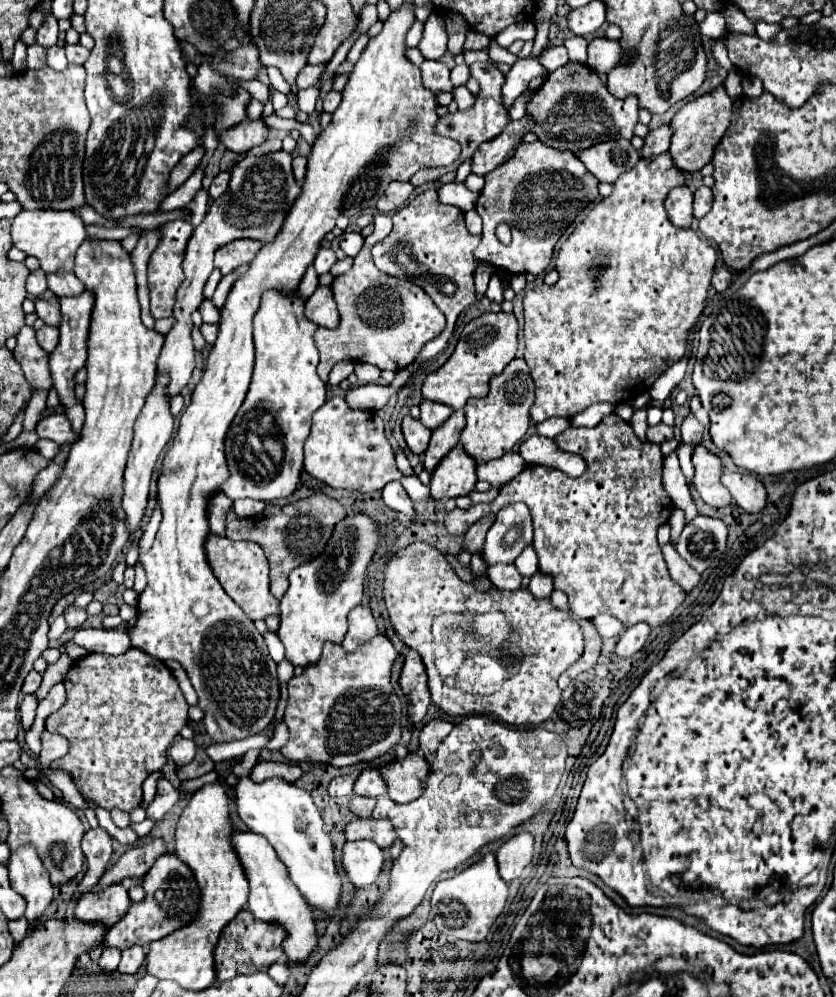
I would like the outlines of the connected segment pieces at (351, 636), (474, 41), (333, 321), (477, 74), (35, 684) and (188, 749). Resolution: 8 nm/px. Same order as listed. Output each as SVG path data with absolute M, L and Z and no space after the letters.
M357 605L351 613L349 613L349 631L345 635L343 641L343 649L345 651L355 651L357 645L363 645L365 641L373 639L379 631L377 631L377 623L375 617L371 615L369 607Z
M470 30L466 36L463 46L463 51L467 50L482 50L489 45L490 38L477 31Z
M331 287L315 289L315 293L305 303L305 317L319 327L333 329L339 325L339 313L337 313L337 305L331 293Z
M475 63L471 65L471 75L479 81L481 85L481 91L479 91L479 97L475 101L475 105L471 109L465 109L465 111L457 111L453 115L445 115L439 119L439 125L435 125L435 133L439 133L441 137L449 137L449 139L455 139L459 145L461 145L461 155L459 159L449 165L449 167L435 167L435 169L423 169L419 173L415 173L415 177L411 177L411 185L413 187L419 187L419 185L425 185L425 183L431 183L431 181L437 181L441 175L449 173L449 171L455 171L467 157L473 155L473 151L483 143L483 141L489 141L493 137L497 137L509 123L509 111L505 109L505 105L501 103L501 85L503 85L503 73L497 71L495 67L491 67L491 63Z
M31 671L29 675L27 675L27 679L25 679L25 683L23 683L23 693L35 693L37 689L39 689L39 685L41 685L41 675L37 673L37 671Z
M177 739L177 741L171 745L171 751L169 751L171 759L173 759L179 767L191 763L191 759L195 757L195 753L197 753L197 747L195 747L193 739Z

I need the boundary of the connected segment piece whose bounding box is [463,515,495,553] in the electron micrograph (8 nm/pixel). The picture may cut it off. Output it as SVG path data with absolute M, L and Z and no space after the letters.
M495 515L491 517L481 517L465 535L465 541L463 545L467 547L469 553L477 553L483 549L483 543L485 543L485 535L489 531L489 527L495 523Z

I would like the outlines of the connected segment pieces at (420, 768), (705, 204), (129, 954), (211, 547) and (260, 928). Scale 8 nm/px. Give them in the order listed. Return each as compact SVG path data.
M411 751L407 757L397 757L381 769L381 777L389 789L387 793L395 803L417 799L425 789L427 773L429 765L417 751Z
M701 185L697 191L695 191L695 219L701 219L705 217L709 211L711 211L711 205L713 205L713 193L709 187Z
M133 945L133 947L123 951L123 957L121 957L121 963L119 963L117 971L125 973L125 975L135 975L135 973L139 973L143 961L145 961L143 947L141 945Z
M209 533L205 541L205 555L221 587L245 611L249 619L257 621L265 619L267 615L279 613L279 599L269 593L269 561L257 543L231 541L227 537Z
M241 911L225 929L221 931L219 943L215 947L217 981L229 981L235 975L251 975L257 971L267 971L271 963L283 959L283 929L275 929L269 921L259 921L251 917L251 911Z

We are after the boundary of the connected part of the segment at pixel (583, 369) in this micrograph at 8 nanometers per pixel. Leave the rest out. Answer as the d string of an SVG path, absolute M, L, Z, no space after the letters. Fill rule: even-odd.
M669 151L661 153L659 157L653 159L639 159L639 163L635 165L635 169L623 173L623 177L619 177L619 181L615 181L613 185L613 193L609 197L603 197L585 217L585 221L581 225L575 227L575 231L571 233L571 237L561 245L557 259L555 259L555 269L559 273L559 281L555 285L537 285L533 289L529 289L523 297L523 309L525 309L525 327L523 327L523 335L525 335L525 363L529 365L533 383L535 383L535 403L531 407L531 417L541 423L549 417L565 417L571 419L575 413L581 413L583 409L587 409L593 403L625 403L633 397L637 397L639 393L645 393L651 389L651 385L659 379L661 373L665 373L671 365L675 365L679 359L685 357L687 351L687 339L689 339L689 331L693 329L693 325L699 321L701 313L703 313L703 303L707 299L707 289L711 285L711 275L717 263L717 251L715 247L699 237L695 231L691 229L679 229L673 227L667 213L665 213L665 197L673 187L685 185L685 177L683 171L671 161Z

